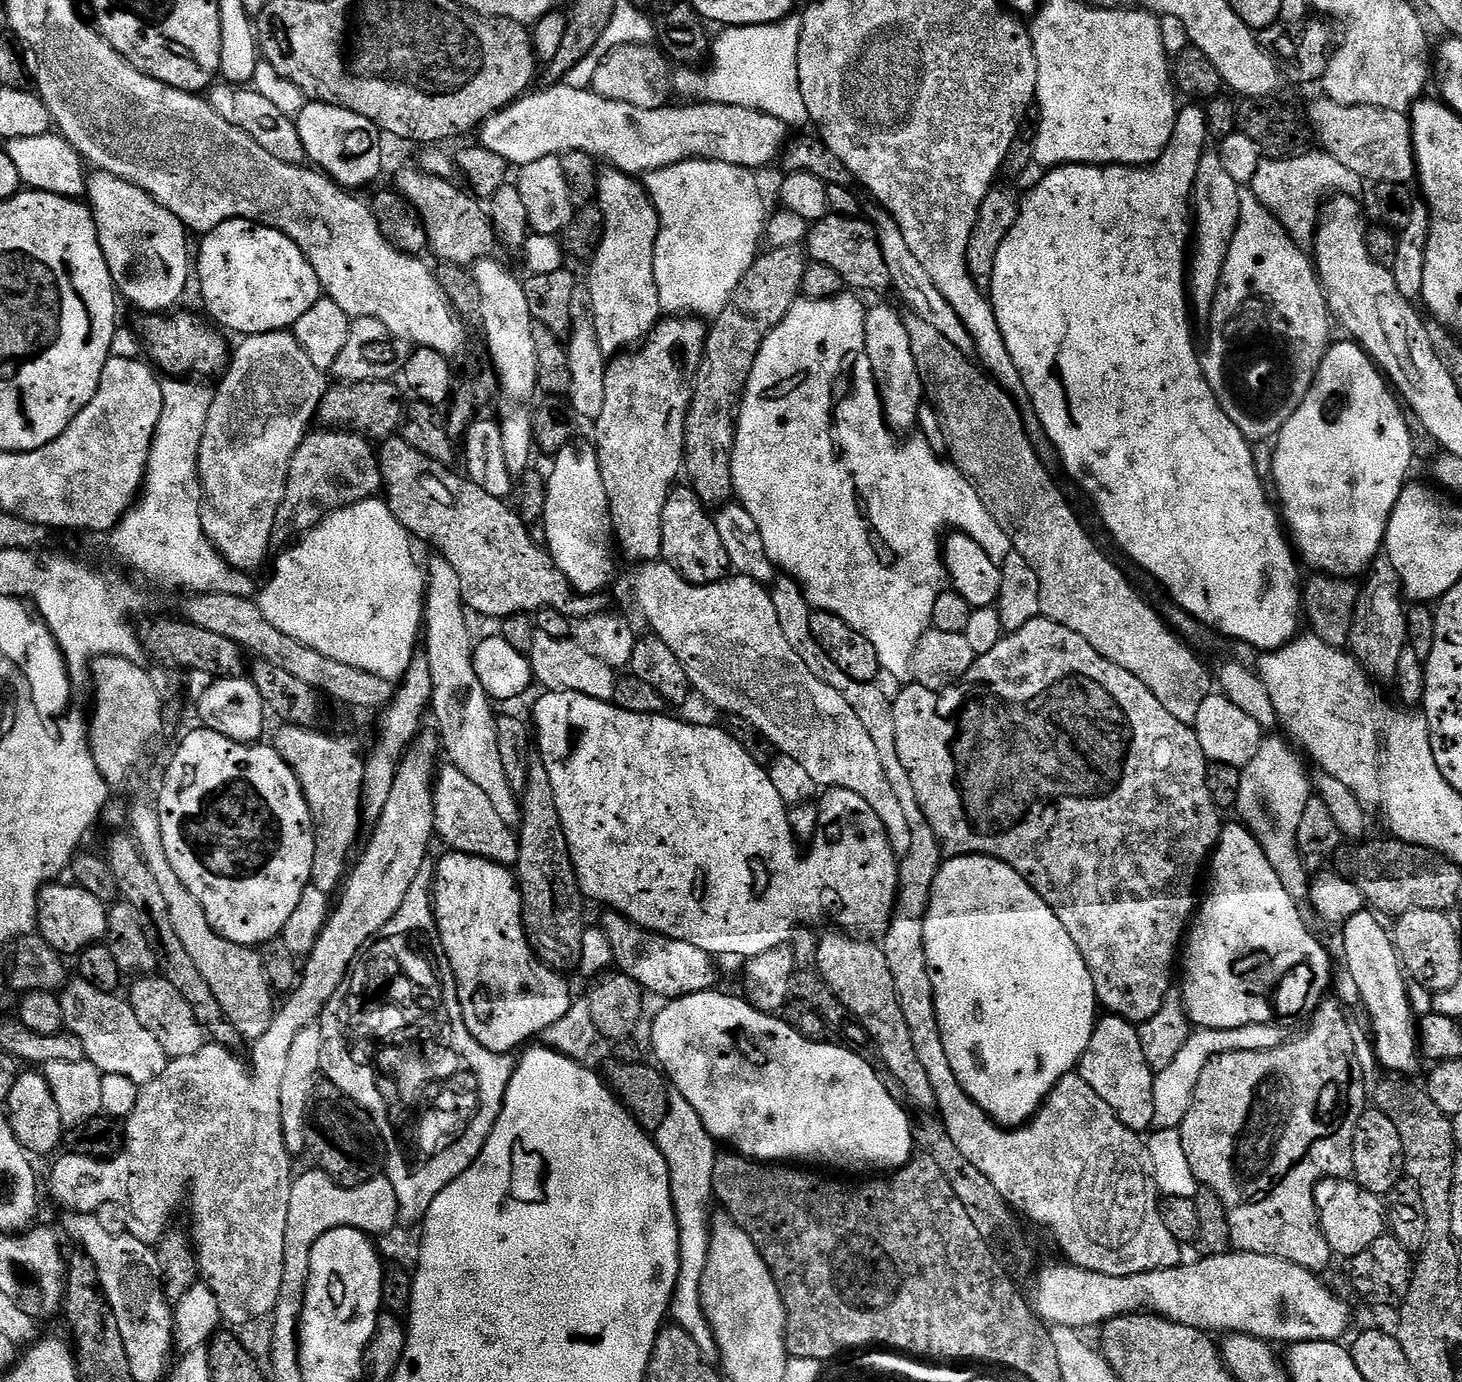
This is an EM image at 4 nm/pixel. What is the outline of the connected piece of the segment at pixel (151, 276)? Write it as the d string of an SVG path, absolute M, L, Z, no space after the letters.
M93 171L86 180L86 200L96 220L96 233L112 271L112 283L116 285L119 295L124 296L144 314L164 314L175 309L184 287L190 280L190 252L184 224L170 210L166 210L148 192L136 184L126 182L109 172Z

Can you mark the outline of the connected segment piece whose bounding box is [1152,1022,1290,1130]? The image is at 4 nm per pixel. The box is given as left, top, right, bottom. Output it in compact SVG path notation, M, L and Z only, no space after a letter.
M1283 1023L1275 1024L1251 1024L1241 1028L1201 1028L1193 1031L1188 1041L1178 1051L1174 1062L1162 1072L1154 1076L1154 1122L1152 1128L1179 1129L1180 1123L1186 1118L1186 1114L1192 1105L1194 1090L1198 1086L1198 1078L1202 1078L1202 1070L1206 1070L1206 1062L1210 1062L1215 1056L1221 1056L1227 1052L1257 1052L1258 1050L1274 1050L1278 1046L1287 1044L1290 1033Z

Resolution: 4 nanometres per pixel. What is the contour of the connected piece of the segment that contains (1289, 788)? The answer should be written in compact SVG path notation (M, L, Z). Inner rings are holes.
M1264 738L1258 754L1243 767L1240 780L1241 788L1235 807L1235 811L1240 812L1239 819L1262 846L1270 866L1274 866L1274 874L1278 874L1286 894L1290 894L1302 922L1315 934L1323 948L1331 949L1329 925L1325 924L1310 902L1310 872L1304 867L1304 859L1296 845L1302 810L1306 810L1308 801L1314 796L1314 784L1310 776L1308 780L1303 762L1288 749L1286 741Z

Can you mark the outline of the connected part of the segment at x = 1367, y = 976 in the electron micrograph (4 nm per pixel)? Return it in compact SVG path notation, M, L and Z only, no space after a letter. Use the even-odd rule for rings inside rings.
M1365 910L1354 914L1354 918L1342 925L1344 960L1348 963L1346 974L1354 982L1359 999L1364 999L1364 1008L1372 1019L1370 1035L1376 1045L1379 1067L1389 1068L1392 1074L1408 1074L1404 1072L1412 1072L1416 1068L1418 1024L1415 1019L1412 1021L1409 985L1400 955L1396 952L1393 933L1389 929L1387 932L1380 923L1381 917L1375 911Z

